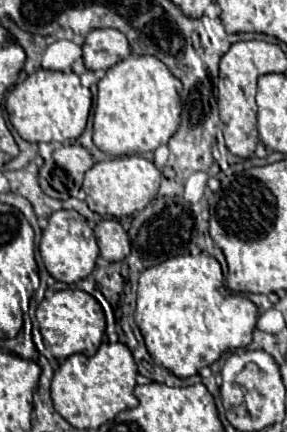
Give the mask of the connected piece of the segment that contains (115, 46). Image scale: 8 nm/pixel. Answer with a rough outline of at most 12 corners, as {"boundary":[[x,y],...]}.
{"boundary":[[115,28],[85,40],[85,68],[107,70],[131,54]]}

